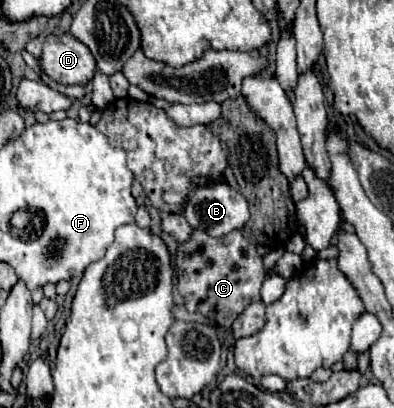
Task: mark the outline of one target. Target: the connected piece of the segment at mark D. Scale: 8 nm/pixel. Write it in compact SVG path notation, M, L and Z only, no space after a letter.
M72 34L48 36L44 42L40 66L52 80L66 86L86 84L96 74L92 52Z

